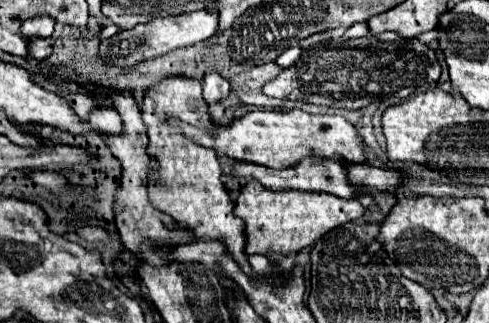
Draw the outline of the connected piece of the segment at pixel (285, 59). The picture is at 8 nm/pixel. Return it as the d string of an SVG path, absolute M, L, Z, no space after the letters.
M288 48L288 52L282 52L282 54L276 58L276 64L288 68L288 66L292 66L292 64L302 56L302 52L304 52L302 48Z

